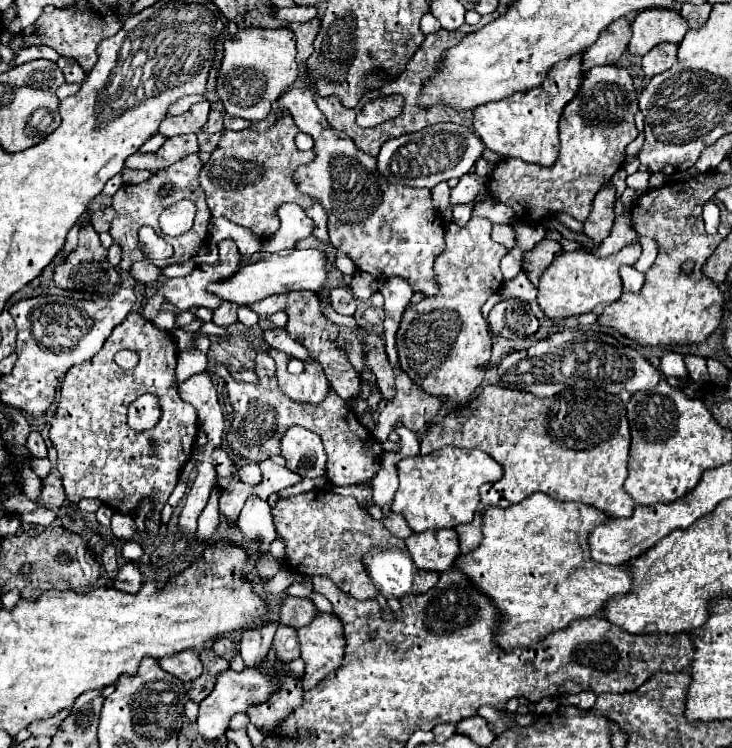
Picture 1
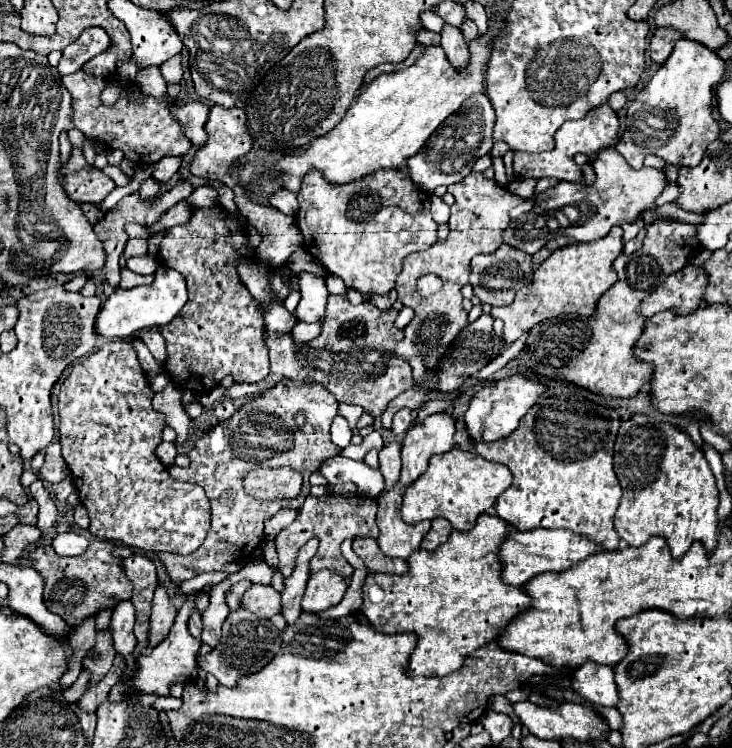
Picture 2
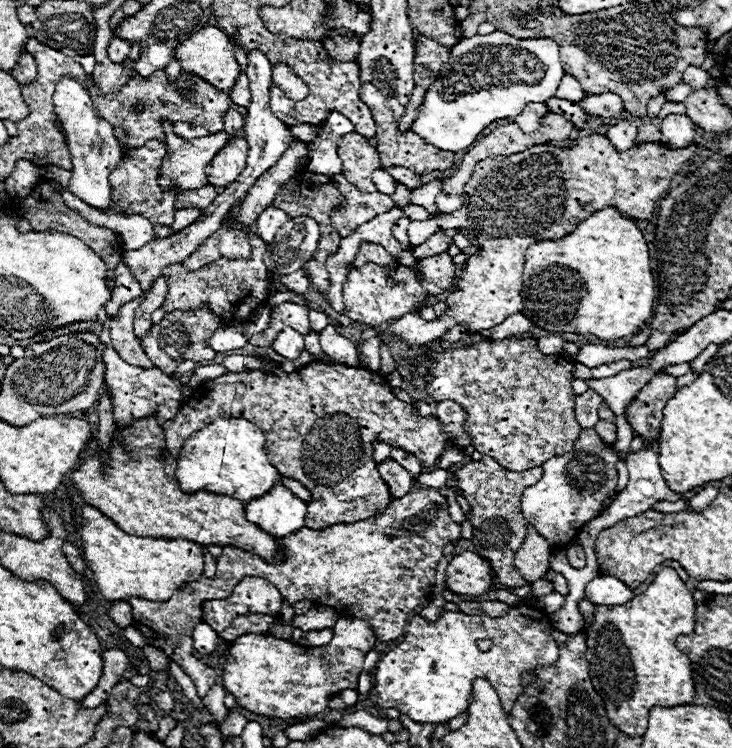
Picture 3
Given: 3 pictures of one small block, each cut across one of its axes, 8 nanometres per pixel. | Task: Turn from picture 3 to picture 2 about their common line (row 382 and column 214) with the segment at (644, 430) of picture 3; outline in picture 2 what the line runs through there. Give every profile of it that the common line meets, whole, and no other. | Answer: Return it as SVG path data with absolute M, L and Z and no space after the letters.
M240 608L228 614L228 618L222 624L222 638L220 642L206 654L198 656L198 666L204 672L210 672L218 678L222 686L234 686L240 676L258 672L258 668L266 666L270 658L280 648L280 630L270 620L260 620L256 614Z

